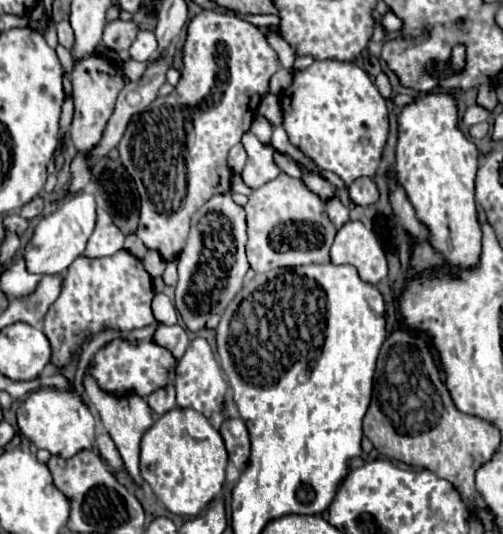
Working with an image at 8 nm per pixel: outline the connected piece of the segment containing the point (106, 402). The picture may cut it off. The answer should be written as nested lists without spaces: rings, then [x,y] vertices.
[[[85,374],[85,378],[83,378],[83,386],[87,390],[89,404],[93,404],[93,408],[99,412],[103,426],[113,436],[113,442],[123,458],[123,470],[129,474],[129,478],[135,482],[135,486],[143,486],[145,482],[143,482],[141,472],[139,472],[139,450],[141,450],[143,434],[153,426],[151,408],[147,406],[145,400],[137,400],[137,396],[125,396],[125,400],[113,400],[113,396],[105,396],[105,392],[101,392],[97,388],[97,382],[89,374]]]

